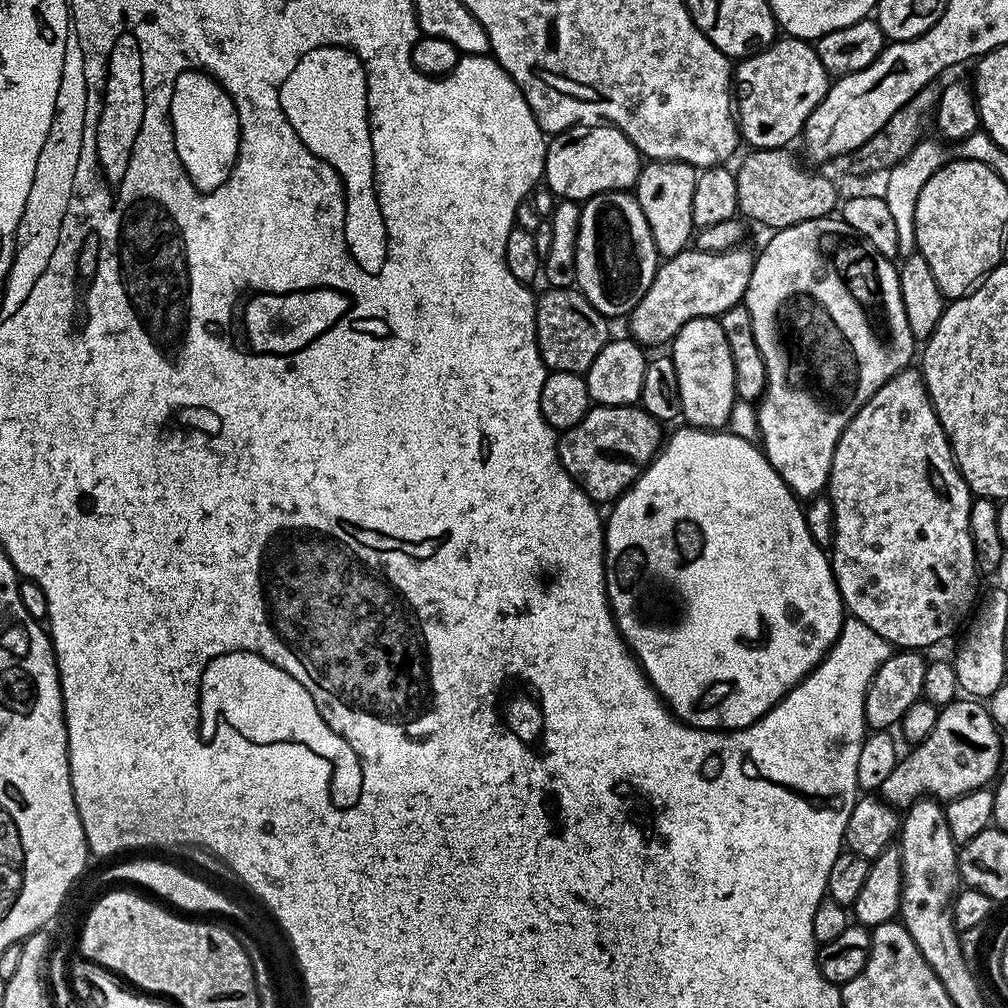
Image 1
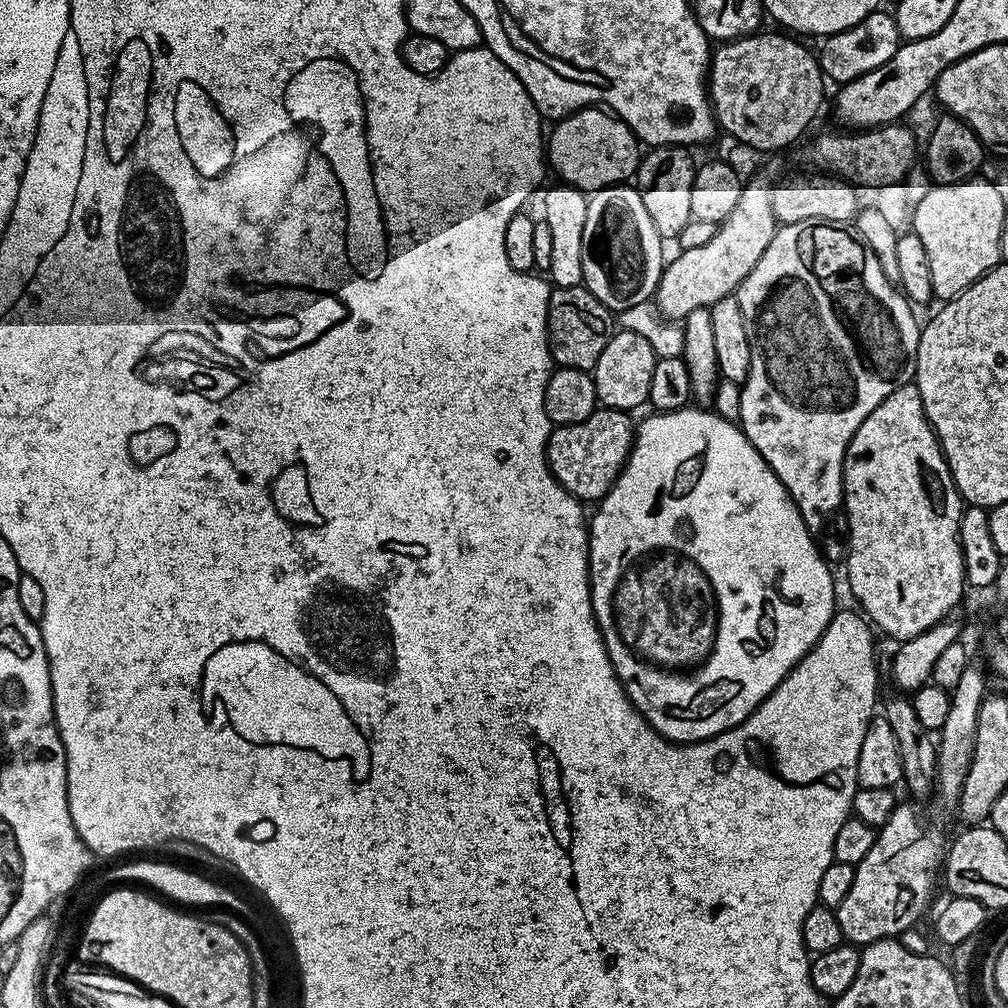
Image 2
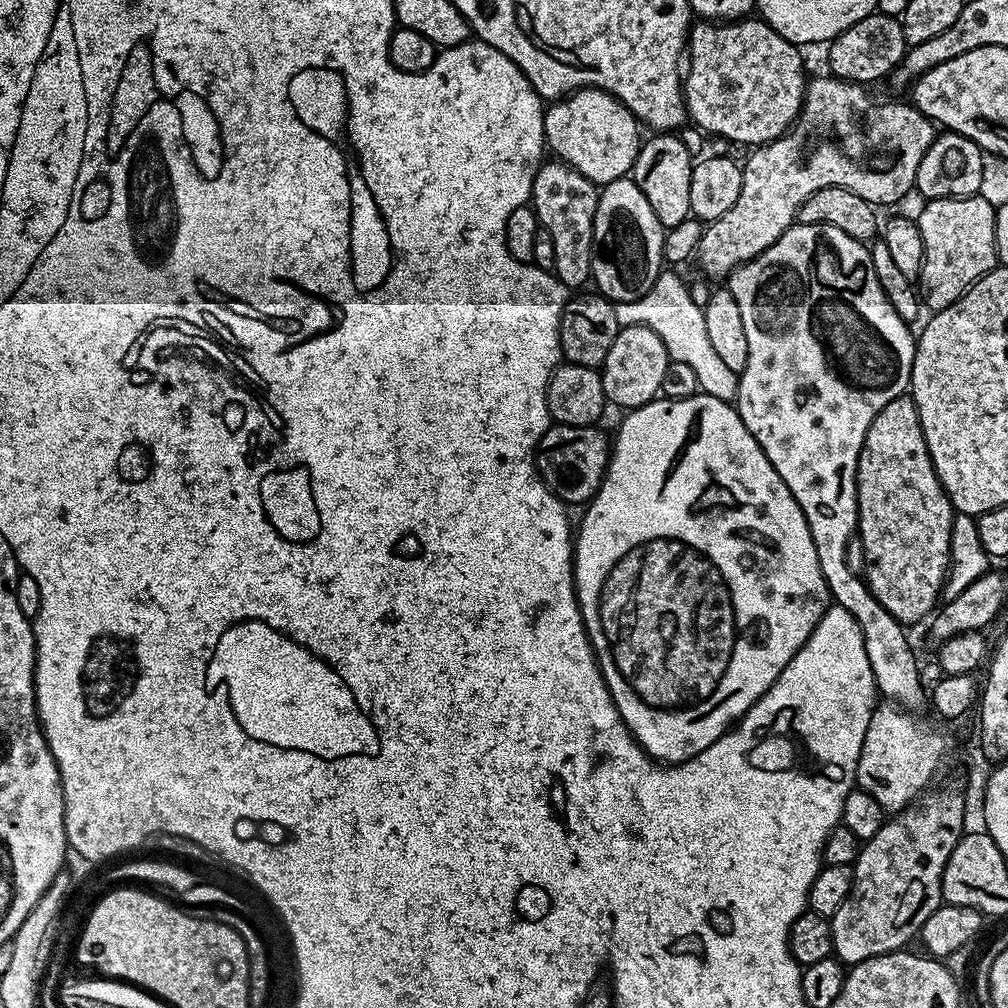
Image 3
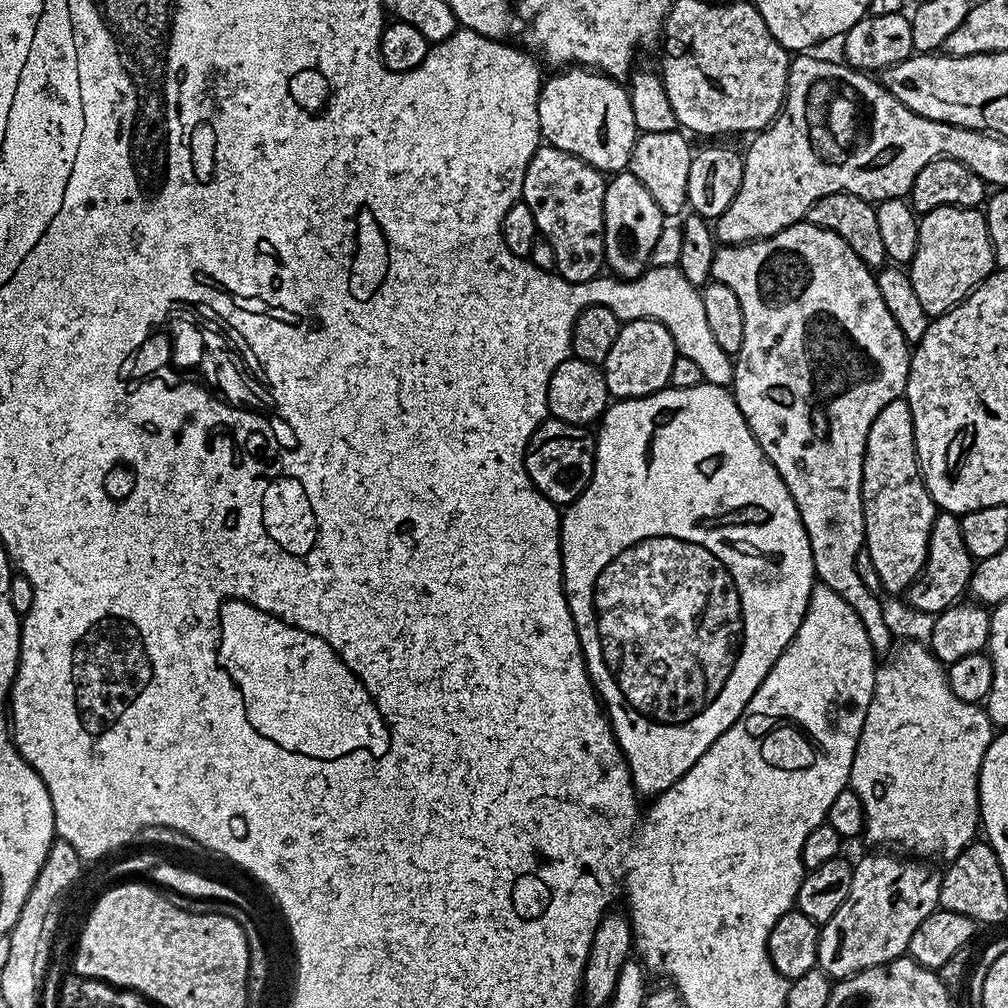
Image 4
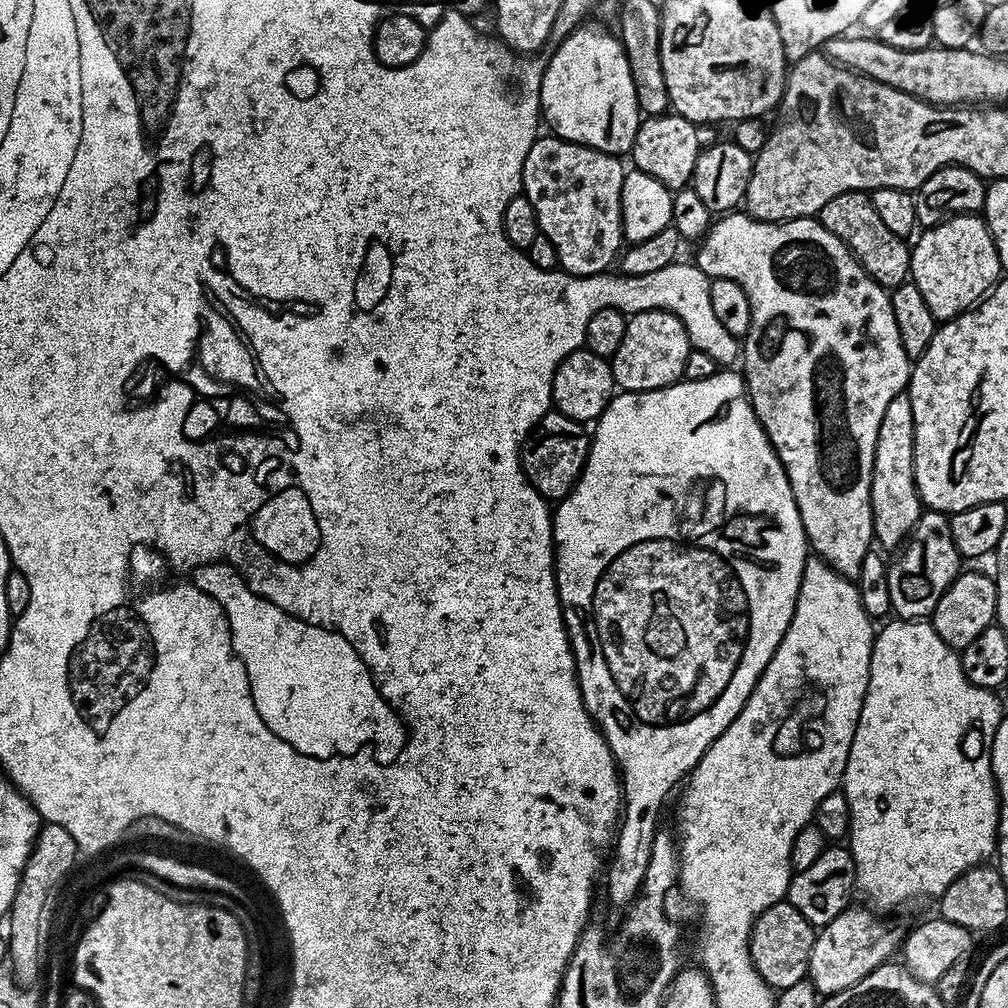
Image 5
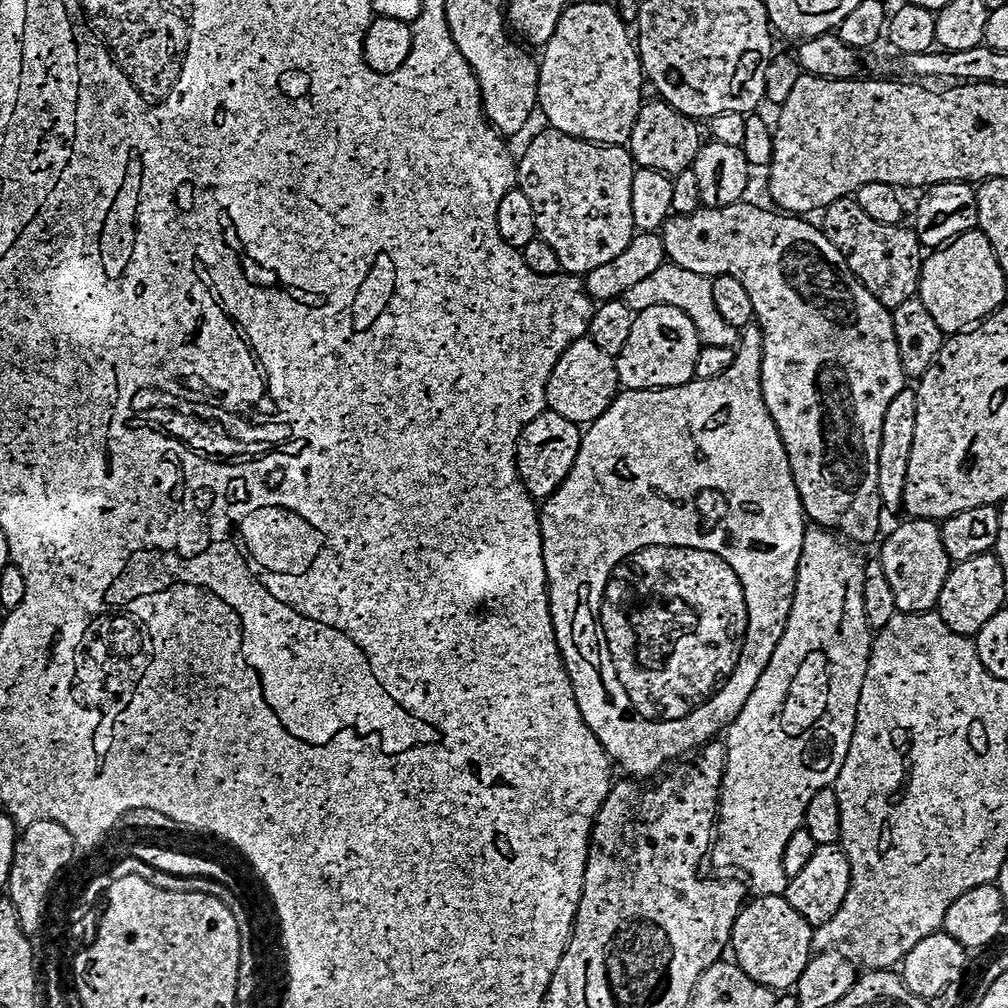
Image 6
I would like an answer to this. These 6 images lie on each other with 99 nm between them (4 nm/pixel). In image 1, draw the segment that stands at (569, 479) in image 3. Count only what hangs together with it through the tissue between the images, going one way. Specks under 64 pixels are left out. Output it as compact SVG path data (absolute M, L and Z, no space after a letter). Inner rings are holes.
M595 405L577 426L565 429L557 439L560 464L584 493L597 504L613 503L645 471L648 464L659 452L664 441L661 423L639 405L606 407Z

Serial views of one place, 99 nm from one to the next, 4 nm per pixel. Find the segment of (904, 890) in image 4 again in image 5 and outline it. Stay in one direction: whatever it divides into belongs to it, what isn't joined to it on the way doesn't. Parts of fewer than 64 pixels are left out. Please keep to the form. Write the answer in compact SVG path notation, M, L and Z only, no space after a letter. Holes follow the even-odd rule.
M855 904L845 908L842 914L823 925L817 933L811 948L807 977L823 997L848 989L899 951L904 930L896 924L875 918L876 914L871 909L864 908Z

